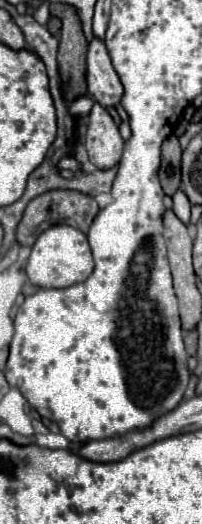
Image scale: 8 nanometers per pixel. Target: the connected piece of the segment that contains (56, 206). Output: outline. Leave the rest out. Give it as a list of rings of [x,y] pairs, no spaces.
[[[54,189],[54,191],[48,191],[48,193],[42,193],[38,195],[36,199],[32,199],[24,211],[24,217],[16,229],[16,239],[20,245],[32,245],[36,241],[36,237],[46,231],[48,227],[56,225],[56,223],[66,223],[66,225],[72,225],[76,229],[80,229],[82,233],[88,231],[90,223],[94,221],[98,213],[98,203],[94,201],[94,197],[90,195],[84,195],[80,191],[70,191],[70,189]]]

